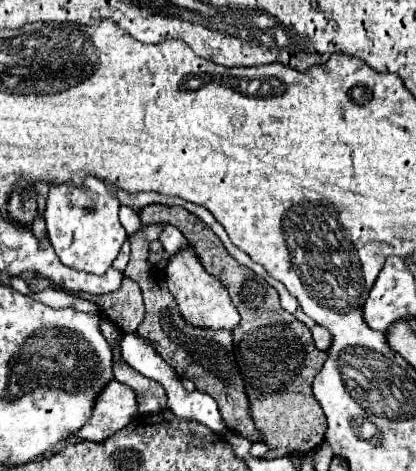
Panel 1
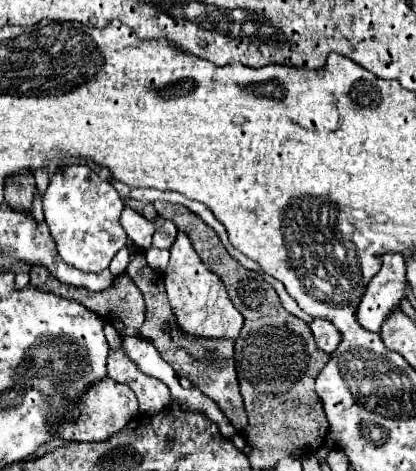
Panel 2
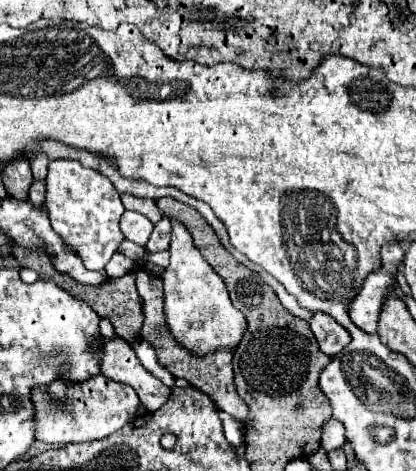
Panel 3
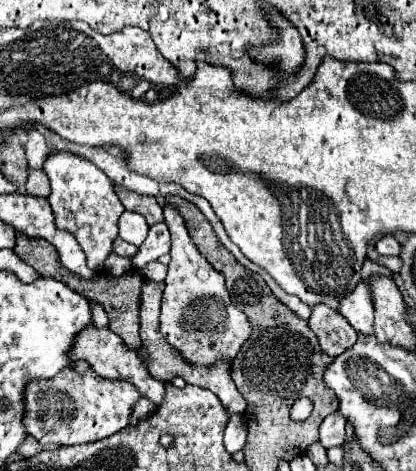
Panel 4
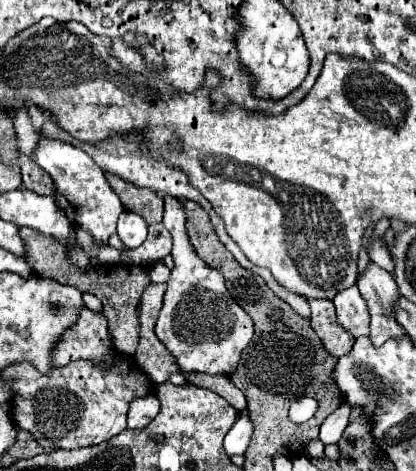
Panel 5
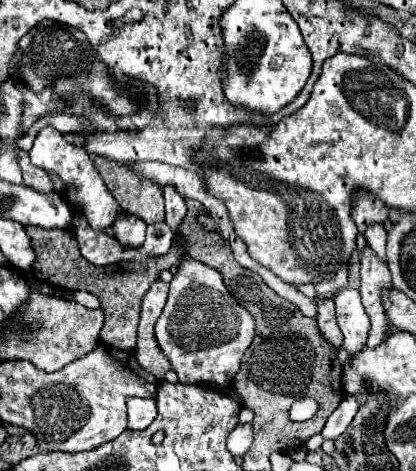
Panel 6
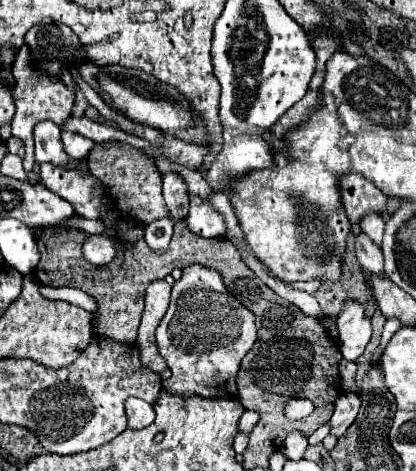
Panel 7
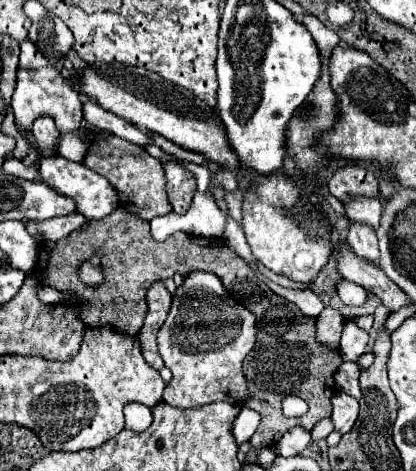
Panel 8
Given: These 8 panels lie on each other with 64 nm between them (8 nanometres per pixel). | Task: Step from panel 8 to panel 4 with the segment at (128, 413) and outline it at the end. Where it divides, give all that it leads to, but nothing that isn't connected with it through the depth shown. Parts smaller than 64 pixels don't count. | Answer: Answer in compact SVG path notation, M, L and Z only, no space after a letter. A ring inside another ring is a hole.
M140 398L140 400L136 402L136 406L132 408L130 424L132 424L132 426L140 424L140 422L146 420L148 416L152 416L152 412L156 412L156 406L152 404L152 400L148 400L148 398Z

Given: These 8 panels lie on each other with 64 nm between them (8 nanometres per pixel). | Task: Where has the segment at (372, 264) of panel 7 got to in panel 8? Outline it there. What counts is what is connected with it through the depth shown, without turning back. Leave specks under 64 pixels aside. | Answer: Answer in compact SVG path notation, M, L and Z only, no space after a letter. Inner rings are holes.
M350 222L350 232L348 232L346 242L350 244L350 248L358 256L378 264L378 258L380 258L378 240L376 240L376 232L368 224L364 224L364 222Z

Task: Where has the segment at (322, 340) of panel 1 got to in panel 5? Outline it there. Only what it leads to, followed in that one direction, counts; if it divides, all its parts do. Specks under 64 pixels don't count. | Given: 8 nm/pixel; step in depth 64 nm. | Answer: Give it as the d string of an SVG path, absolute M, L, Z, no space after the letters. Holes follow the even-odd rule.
M310 300L312 308L312 328L324 342L324 346L332 352L332 356L340 358L352 350L352 336L338 324L334 304L330 300Z

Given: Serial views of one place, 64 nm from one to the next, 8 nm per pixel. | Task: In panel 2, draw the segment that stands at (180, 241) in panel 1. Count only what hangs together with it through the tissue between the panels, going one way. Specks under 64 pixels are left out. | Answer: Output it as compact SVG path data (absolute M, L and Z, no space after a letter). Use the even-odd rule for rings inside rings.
M160 220L156 224L152 246L154 248L170 248L174 240L176 240L176 226L170 220Z

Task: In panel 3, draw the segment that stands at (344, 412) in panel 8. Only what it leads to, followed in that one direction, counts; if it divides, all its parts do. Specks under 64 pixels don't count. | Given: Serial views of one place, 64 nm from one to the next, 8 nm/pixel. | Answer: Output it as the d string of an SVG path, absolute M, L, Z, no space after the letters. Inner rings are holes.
M328 420L326 424L324 424L324 428L322 428L322 448L326 450L326 452L330 452L330 450L334 450L334 448L342 448L344 446L344 442L346 442L346 438L344 438L344 426L340 426L340 422L338 420Z

